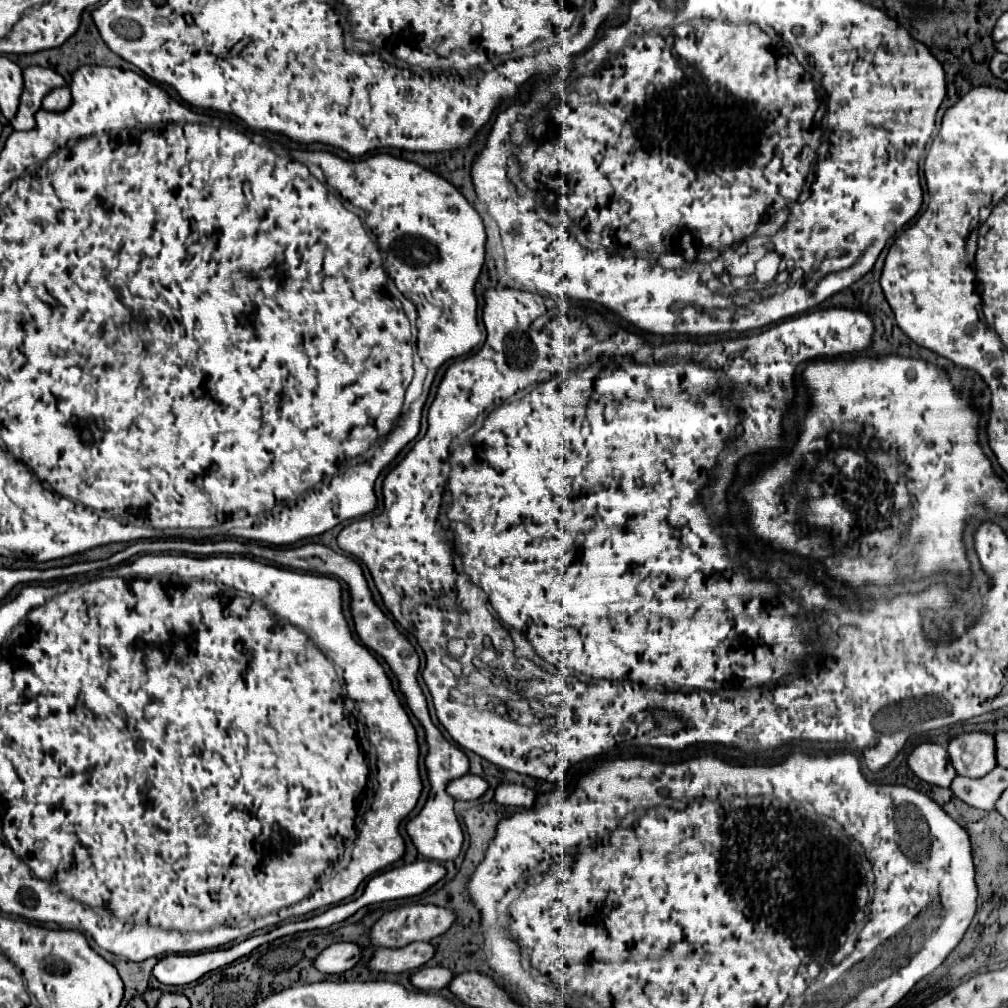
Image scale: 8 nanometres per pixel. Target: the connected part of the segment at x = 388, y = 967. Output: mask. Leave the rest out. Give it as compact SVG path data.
M411 942L403 948L379 948L369 962L371 970L379 972L411 972L427 964L435 956L435 946L429 942Z

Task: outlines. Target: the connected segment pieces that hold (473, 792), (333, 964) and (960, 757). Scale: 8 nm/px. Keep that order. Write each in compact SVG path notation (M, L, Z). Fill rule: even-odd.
M465 774L463 778L453 780L447 786L447 792L455 798L455 800L477 800L487 792L489 784L487 780L483 780L481 776L475 774Z
M339 942L325 948L315 958L315 968L327 974L339 974L351 970L361 960L361 948L353 942Z
M987 732L961 734L949 742L947 752L959 776L981 778L997 766L995 738Z

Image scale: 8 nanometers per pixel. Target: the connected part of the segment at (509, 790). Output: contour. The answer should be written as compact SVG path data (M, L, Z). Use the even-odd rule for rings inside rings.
M503 784L495 790L495 800L503 806L515 806L515 808L533 808L535 804L535 792L519 786L519 784Z

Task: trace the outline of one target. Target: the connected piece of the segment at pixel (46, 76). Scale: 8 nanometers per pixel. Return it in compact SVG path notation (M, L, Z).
M41 66L25 68L23 76L25 76L25 90L21 94L17 116L11 120L11 124L15 130L33 130L35 112L41 108L41 100L47 96L47 90L67 86L67 82L61 74L49 68L41 68Z

